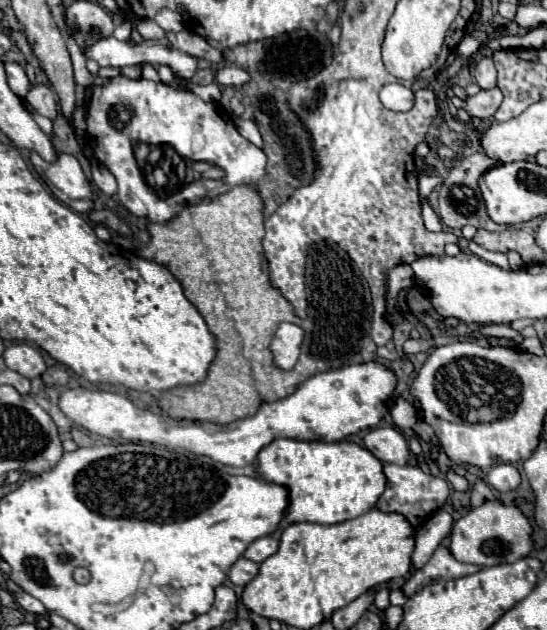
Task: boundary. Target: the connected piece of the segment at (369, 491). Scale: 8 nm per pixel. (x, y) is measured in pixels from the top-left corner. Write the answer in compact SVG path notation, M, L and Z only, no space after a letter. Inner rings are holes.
M279 438L267 444L257 454L257 472L263 480L279 484L289 492L289 504L285 510L287 522L313 522L313 524L339 524L343 520L351 520L369 512L379 496L383 494L385 480L383 480L383 464L367 452L367 448L355 442L301 442Z

